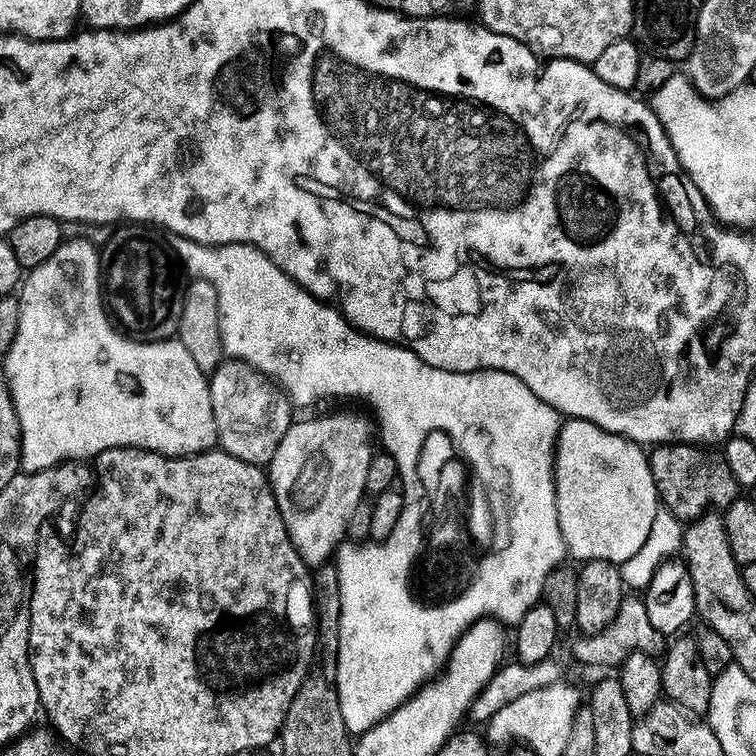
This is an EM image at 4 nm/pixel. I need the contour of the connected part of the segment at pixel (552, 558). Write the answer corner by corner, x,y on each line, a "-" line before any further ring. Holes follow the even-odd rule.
172,236
170,242
172,242
171,251
178,257
179,263
186,269
189,277
197,280
205,280
210,282
214,286
214,290
218,290
218,306
220,307
220,325
222,326
222,338
224,339
224,350
225,353
233,360
243,360
244,363
249,364
252,368
257,368
260,373
264,376
270,377
270,379
276,381
281,388
284,389
288,394
288,399
292,401
293,405
297,409
308,408
311,404
316,404
319,400
324,400
327,396
349,396
352,400
365,400
370,407
376,411
375,423
378,425
378,436
384,439
383,451
387,455
394,458
394,462
398,466
400,471
399,483
402,485
402,491
404,493
404,509
402,510
402,518
398,518
398,526
394,526
394,534
390,534
390,538
383,542
369,542
363,546
357,546
352,543
345,543
341,547
340,551
336,553
334,557
334,563
338,570
338,578
340,579
340,586
342,588
342,618
340,619
340,660
336,663
336,675
334,677
334,683
338,694
340,695
340,705
342,706
342,718
346,718
346,726
348,727
349,733
352,734
363,734
371,731
377,724
382,723
388,716
394,714
400,707
402,707
409,699
411,699
421,688
429,683
433,678
441,675
442,669
448,664
452,651
456,648
460,639
463,638
464,634
472,625
478,623
480,620
493,619
499,622
501,625
517,626
526,618
526,614
536,605
541,603
544,595
544,587
546,586
546,578
550,578
550,574
555,568
561,567
569,559
568,547
566,542
562,538
562,526
558,522
558,502
556,501
556,445
560,442
560,429
562,427
562,417
558,410
554,410
554,406
550,406
546,402
542,402
542,398
538,398
538,394
534,394
534,390
530,390
530,386
526,386
526,382
522,382
518,378
514,378
514,374
506,374
505,372
447,372
446,370
438,370
434,366
430,366
426,362
422,362
422,358
418,358
408,348
401,348
398,344
385,344
383,340
373,340
370,336
365,336
363,332
359,332
357,328
352,327
348,320
344,317
343,312
337,310
331,303
323,300
317,300
315,296
311,296
307,290
301,284
295,284
293,280
287,276
278,265
269,258
265,252
259,252
257,248
251,248
249,244
221,244
219,246
213,246
210,244
199,244
193,240
187,240
181,236
-
442,430
454,438
460,446
462,446
462,452
466,456
470,457
470,464
450,464
446,470
444,470
444,476
442,476
442,484
438,484
438,490
422,490
418,478
416,478
416,472
414,472
414,466
416,466
416,458
418,458
418,452
420,448
428,442
428,438
437,432

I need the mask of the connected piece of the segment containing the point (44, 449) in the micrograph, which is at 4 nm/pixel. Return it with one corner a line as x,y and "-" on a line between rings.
72,240
60,245
60,249
40,268
35,268
23,281
20,302
20,325
13,346
3,357
3,375
8,378
12,391
12,401
20,423
20,467
25,473
45,472
59,464
73,462
92,462
106,450
115,448
137,448
143,452
157,452
159,456
200,456
203,452
213,451
218,444
218,430
214,422
214,402
209,377
194,362
194,357
186,351
179,339
162,340
159,344
142,344
119,331
110,319
102,291
102,269
100,252
88,240

